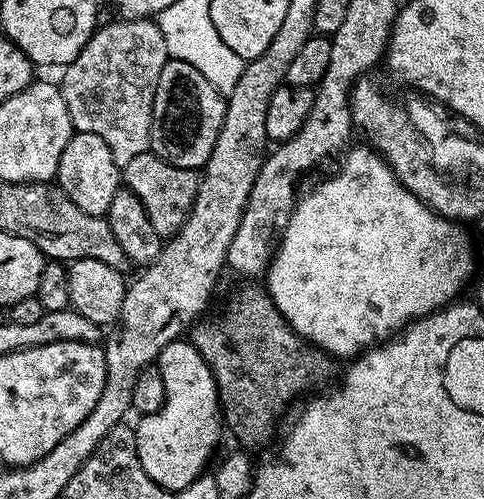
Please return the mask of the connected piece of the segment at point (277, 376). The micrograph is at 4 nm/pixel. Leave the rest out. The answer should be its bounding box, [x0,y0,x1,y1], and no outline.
[189,283,330,451]

